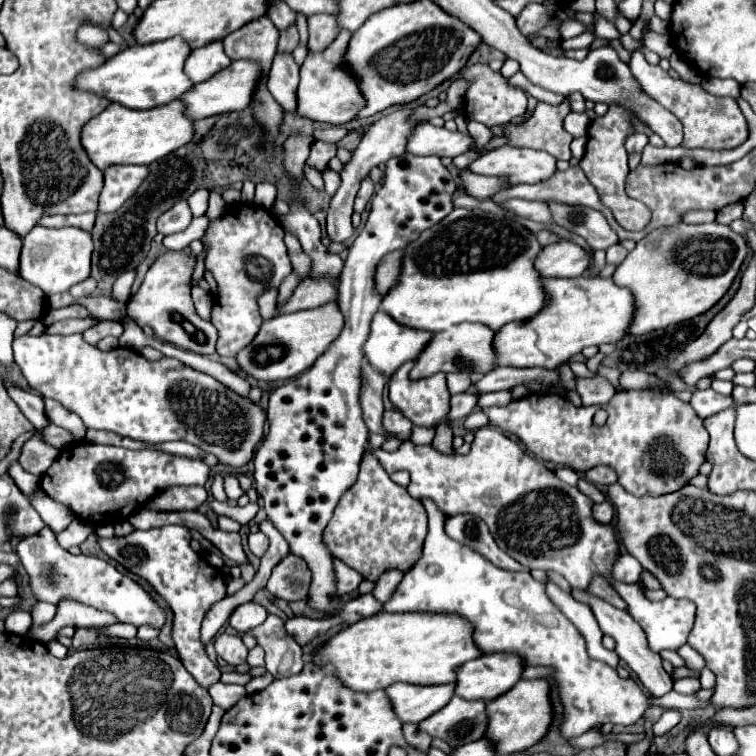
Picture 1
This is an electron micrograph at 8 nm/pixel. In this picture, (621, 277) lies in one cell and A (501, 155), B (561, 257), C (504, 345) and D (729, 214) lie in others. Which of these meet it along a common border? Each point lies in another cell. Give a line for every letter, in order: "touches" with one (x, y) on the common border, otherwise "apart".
A: apart
B: apart
C: touches (632, 299)
D: touches (721, 223)

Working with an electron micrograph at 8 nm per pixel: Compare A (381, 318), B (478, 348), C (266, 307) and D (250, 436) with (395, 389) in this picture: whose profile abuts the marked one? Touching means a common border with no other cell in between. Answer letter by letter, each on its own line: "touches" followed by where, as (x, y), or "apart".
A: touches (398, 368)
B: touches (422, 377)
C: apart
D: apart

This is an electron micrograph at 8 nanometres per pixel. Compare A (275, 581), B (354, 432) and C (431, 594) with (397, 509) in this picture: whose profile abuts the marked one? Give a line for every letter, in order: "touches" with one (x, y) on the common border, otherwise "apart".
A: apart
B: touches (336, 505)
C: touches (425, 535)

